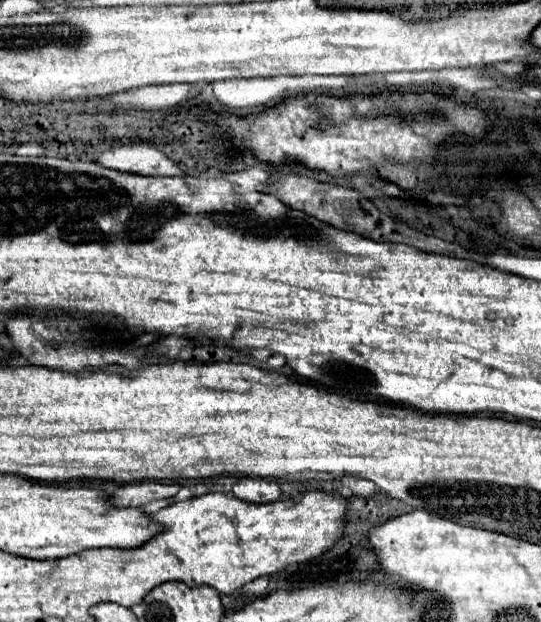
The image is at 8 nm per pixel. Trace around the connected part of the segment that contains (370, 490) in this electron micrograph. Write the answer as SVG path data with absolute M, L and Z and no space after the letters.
M343 477L343 479L341 479L341 483L343 483L345 487L349 487L349 489L351 489L351 493L353 493L353 495L357 495L357 497L369 497L369 495L373 495L373 493L375 493L375 485L373 485L373 483L369 483L369 481L363 481L363 479Z

